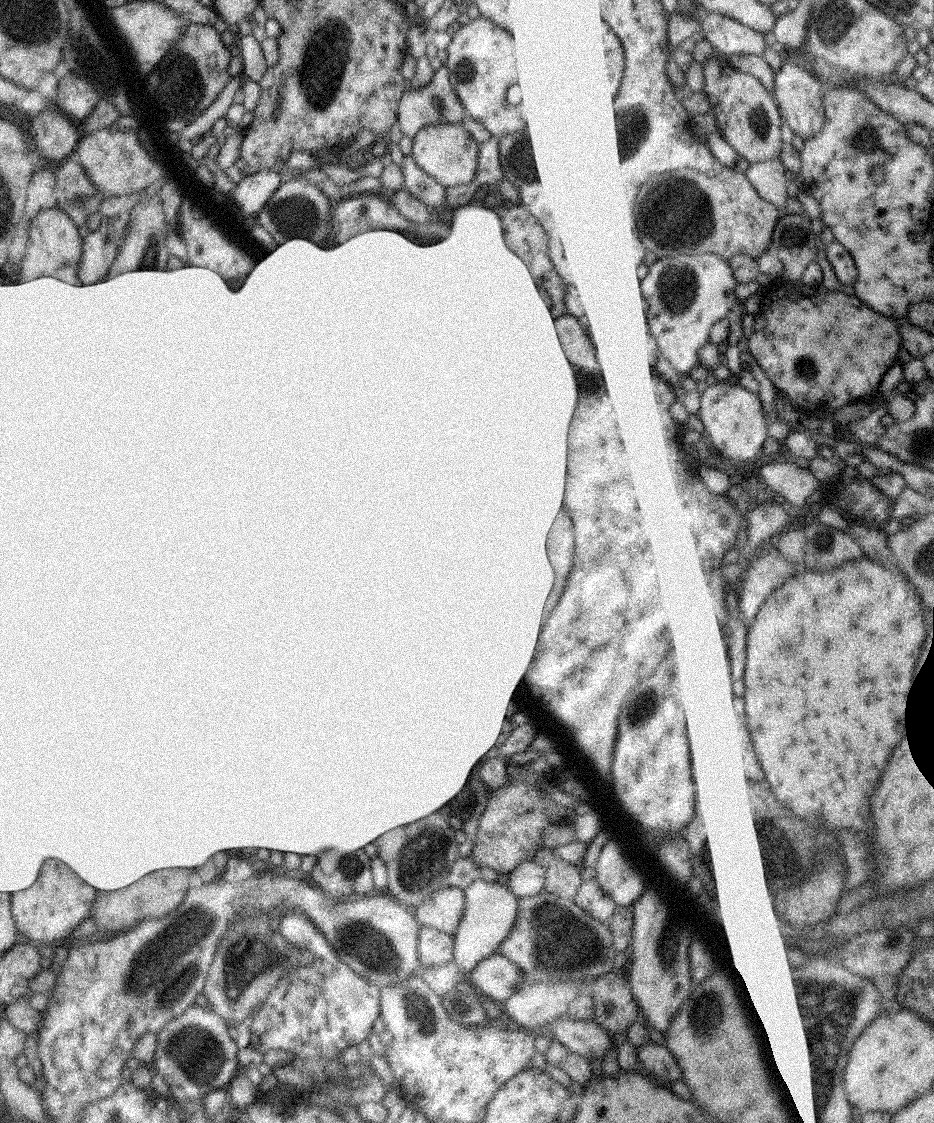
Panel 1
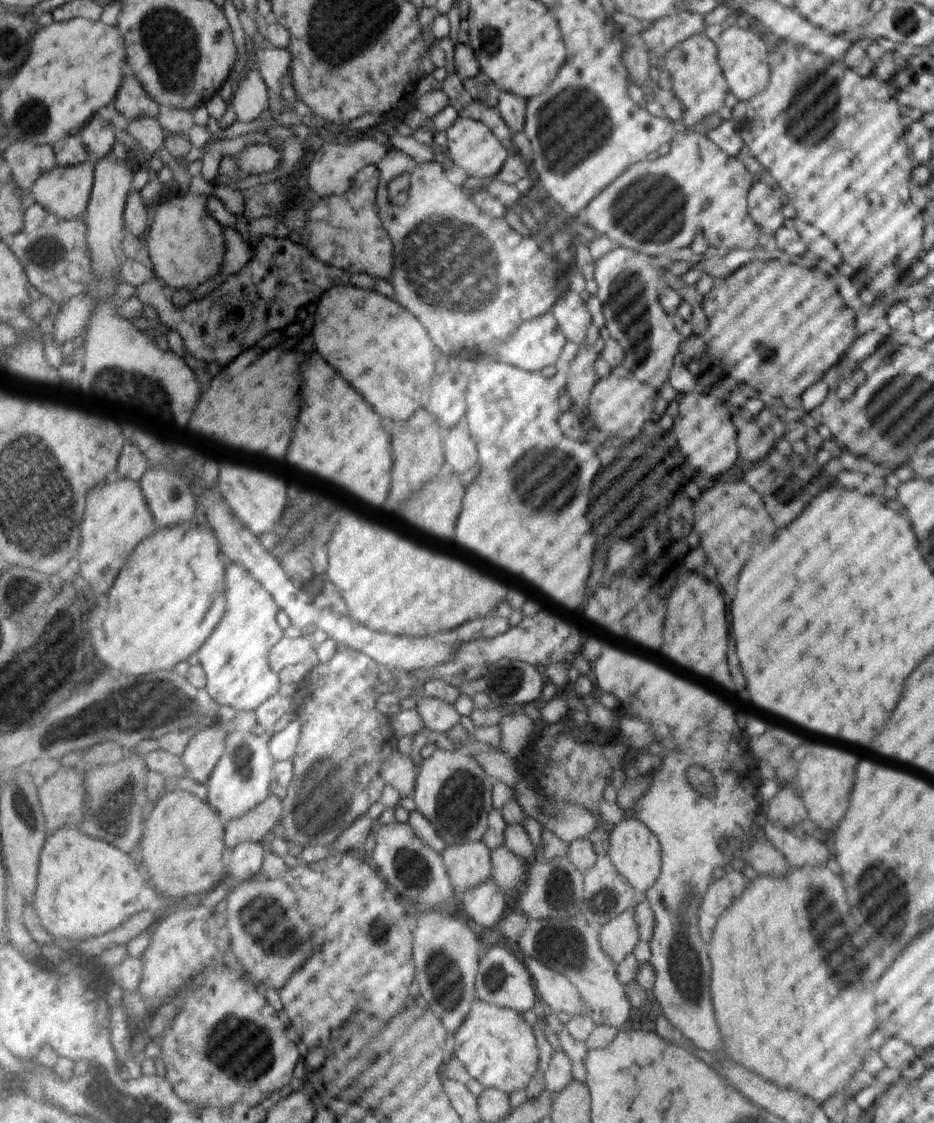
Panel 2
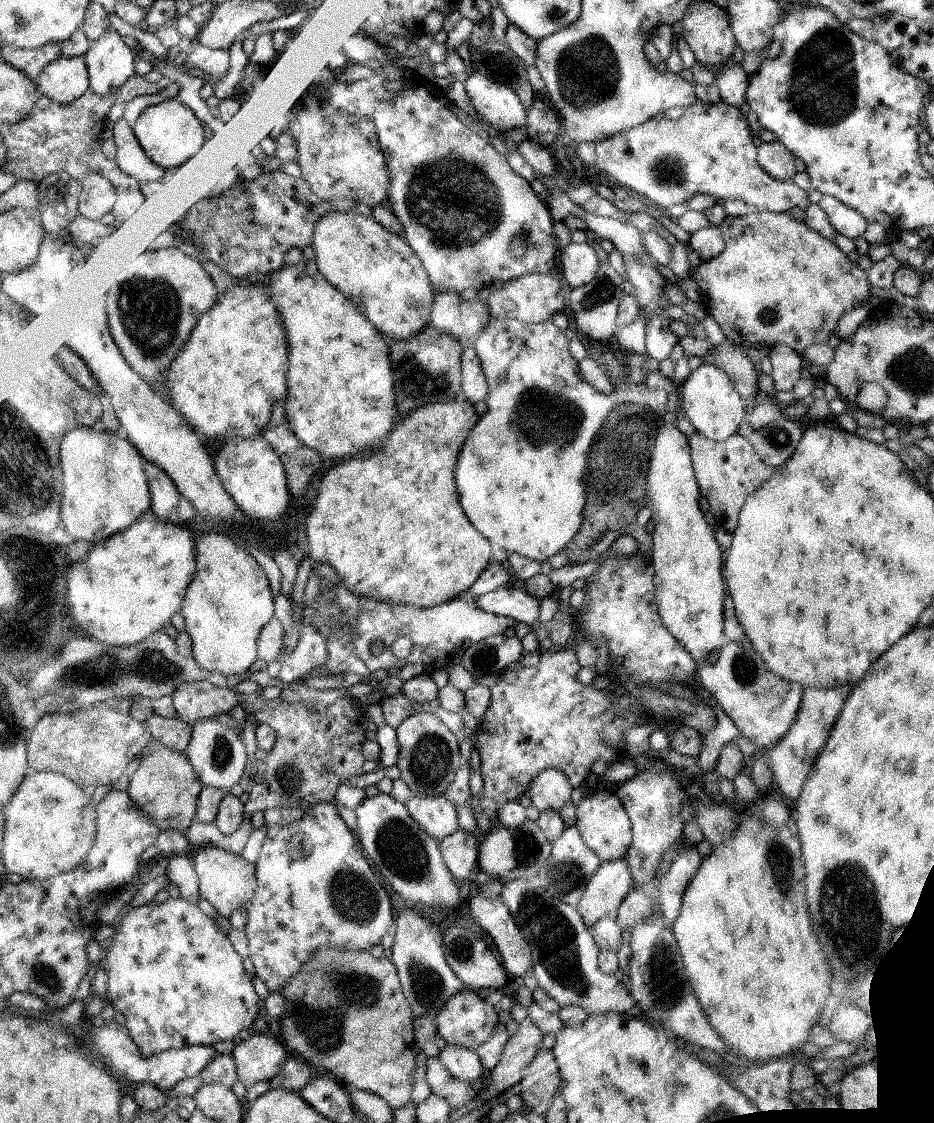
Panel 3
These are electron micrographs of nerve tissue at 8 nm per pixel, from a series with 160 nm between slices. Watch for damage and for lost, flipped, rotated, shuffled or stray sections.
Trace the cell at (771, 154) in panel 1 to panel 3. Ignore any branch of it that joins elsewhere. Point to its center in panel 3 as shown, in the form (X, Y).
(707, 30)

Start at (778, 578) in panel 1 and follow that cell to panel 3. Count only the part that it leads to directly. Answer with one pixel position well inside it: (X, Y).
(728, 472)

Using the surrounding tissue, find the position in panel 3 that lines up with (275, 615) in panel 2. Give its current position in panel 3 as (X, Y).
(257, 589)

